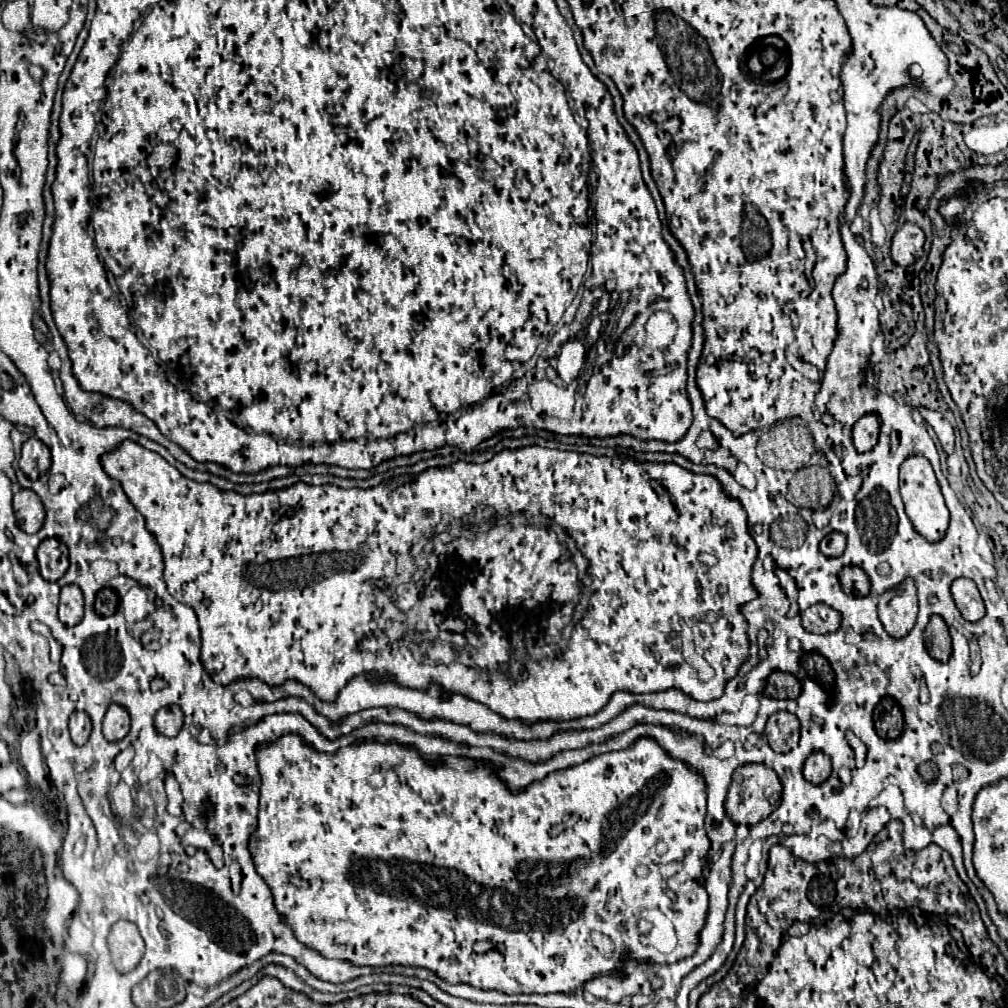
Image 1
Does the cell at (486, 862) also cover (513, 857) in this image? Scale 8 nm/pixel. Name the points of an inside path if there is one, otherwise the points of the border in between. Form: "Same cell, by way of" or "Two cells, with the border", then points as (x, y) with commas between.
Same cell, by way of (500, 856)

